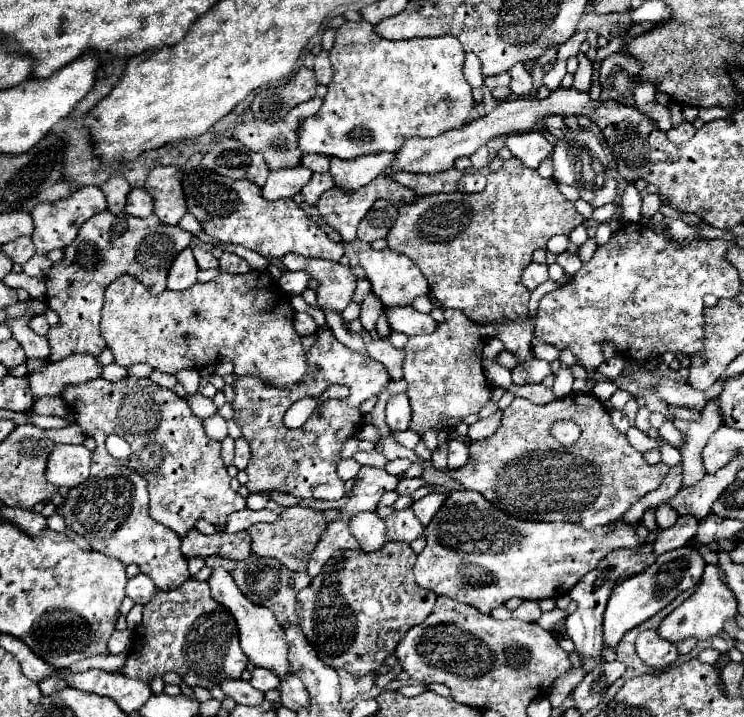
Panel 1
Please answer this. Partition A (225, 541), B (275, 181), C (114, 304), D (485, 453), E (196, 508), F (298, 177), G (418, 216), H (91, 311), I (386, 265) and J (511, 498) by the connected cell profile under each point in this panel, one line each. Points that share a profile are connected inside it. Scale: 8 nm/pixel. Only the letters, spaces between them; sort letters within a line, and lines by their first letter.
A
B F
C
D J
E
G
H
I

